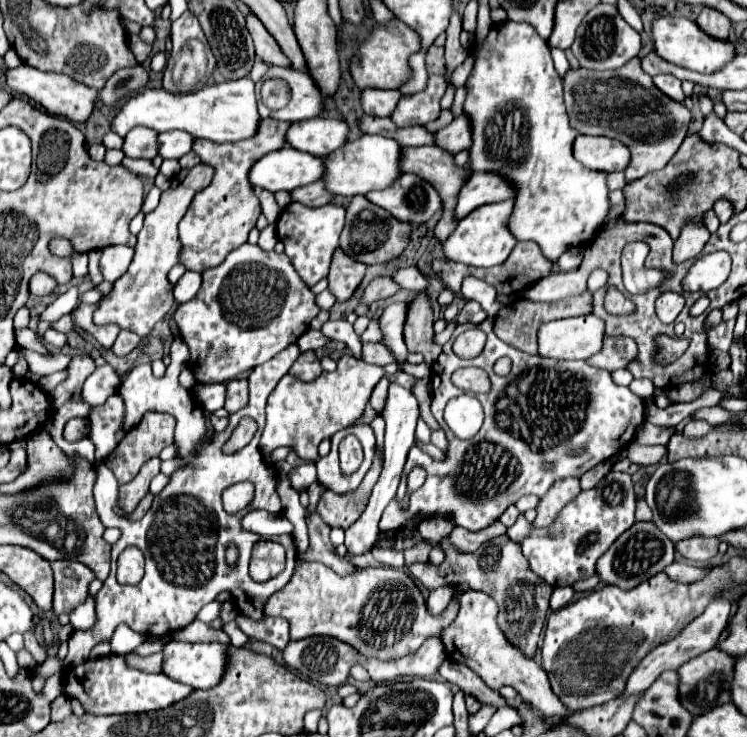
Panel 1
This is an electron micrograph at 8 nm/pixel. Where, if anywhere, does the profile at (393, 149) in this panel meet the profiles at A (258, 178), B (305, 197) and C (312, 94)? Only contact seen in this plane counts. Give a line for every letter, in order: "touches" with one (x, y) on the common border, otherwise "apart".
A: touches (323, 168)
B: touches (324, 188)
C: apart

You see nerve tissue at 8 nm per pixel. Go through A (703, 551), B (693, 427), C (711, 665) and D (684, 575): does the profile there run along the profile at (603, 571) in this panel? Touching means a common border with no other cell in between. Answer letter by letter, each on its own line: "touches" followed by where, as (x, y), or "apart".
A: touches (675, 550)
B: apart
C: apart
D: touches (669, 564)

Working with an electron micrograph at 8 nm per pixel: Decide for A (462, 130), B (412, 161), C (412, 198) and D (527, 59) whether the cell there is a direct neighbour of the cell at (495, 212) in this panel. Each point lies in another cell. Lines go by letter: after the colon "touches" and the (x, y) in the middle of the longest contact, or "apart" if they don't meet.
A: apart
B: touches (449, 233)
C: apart
D: touches (507, 221)

